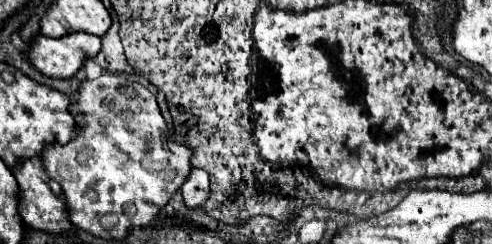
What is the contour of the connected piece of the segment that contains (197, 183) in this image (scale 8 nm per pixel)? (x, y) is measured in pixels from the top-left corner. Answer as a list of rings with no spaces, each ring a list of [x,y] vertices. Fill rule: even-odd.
[[[192,169],[192,173],[188,175],[188,181],[184,181],[182,185],[182,195],[184,195],[184,203],[186,207],[194,209],[206,203],[208,199],[208,173],[204,169]]]

